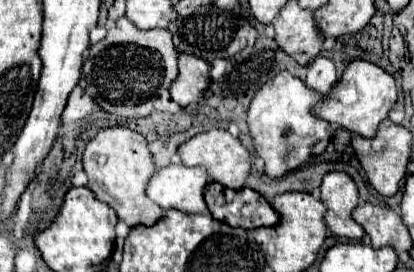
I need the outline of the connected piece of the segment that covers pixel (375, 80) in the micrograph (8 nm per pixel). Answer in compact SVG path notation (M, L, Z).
M353 60L345 68L341 80L313 108L313 112L317 118L323 118L329 124L337 124L363 138L375 138L379 122L387 118L389 110L395 106L395 100L397 100L397 84L389 72L367 60Z

